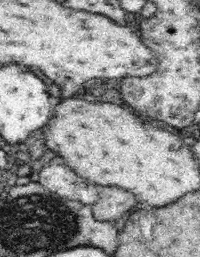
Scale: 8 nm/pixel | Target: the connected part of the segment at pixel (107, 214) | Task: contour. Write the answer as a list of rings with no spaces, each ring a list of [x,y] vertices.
[[[98,185],[98,197],[91,209],[96,221],[115,223],[127,211],[138,205],[137,198],[130,191],[117,186]]]

